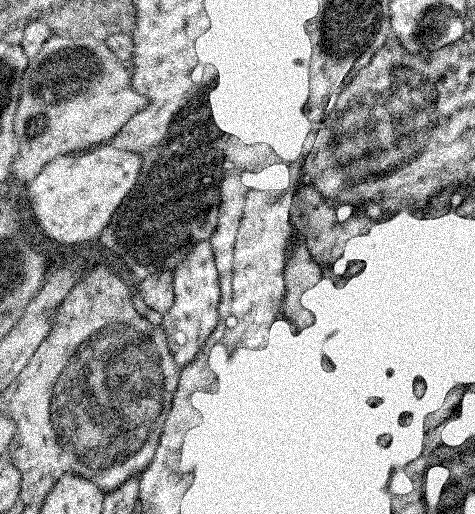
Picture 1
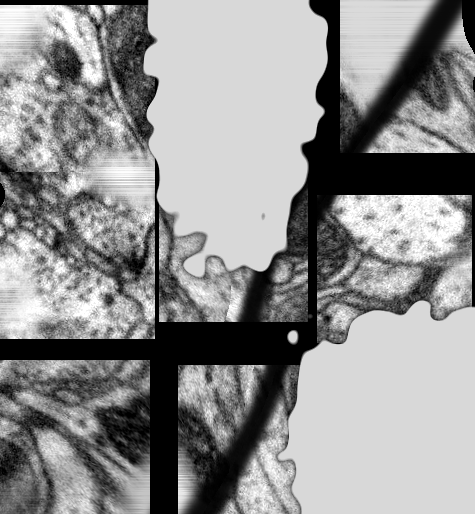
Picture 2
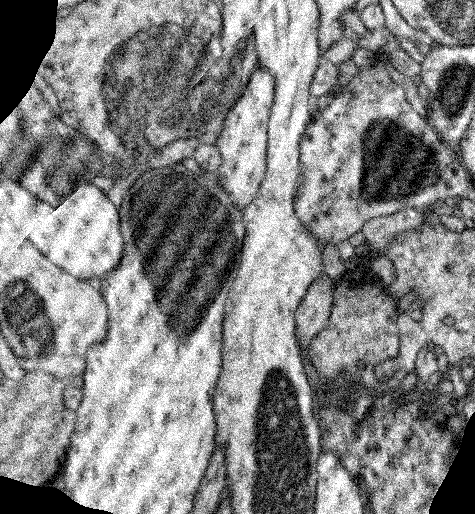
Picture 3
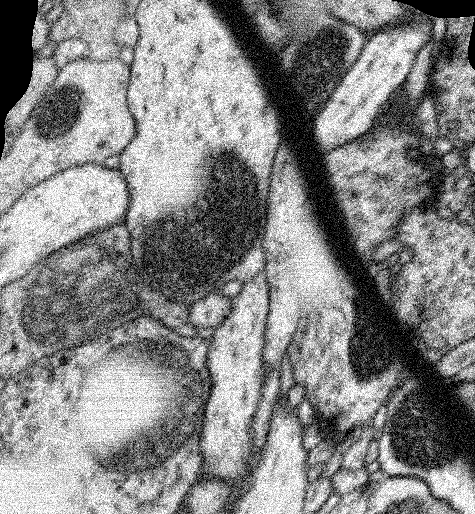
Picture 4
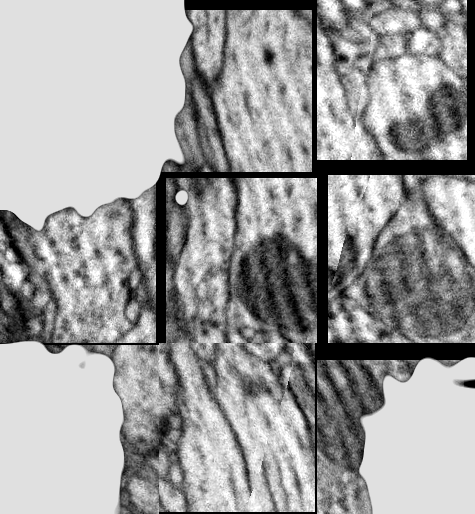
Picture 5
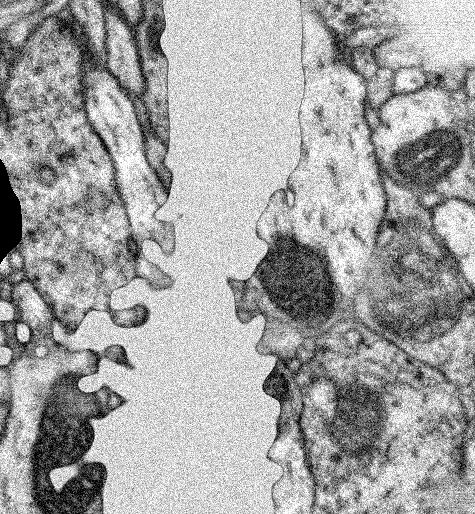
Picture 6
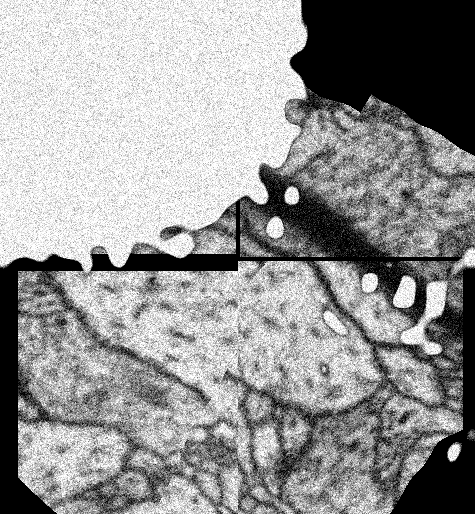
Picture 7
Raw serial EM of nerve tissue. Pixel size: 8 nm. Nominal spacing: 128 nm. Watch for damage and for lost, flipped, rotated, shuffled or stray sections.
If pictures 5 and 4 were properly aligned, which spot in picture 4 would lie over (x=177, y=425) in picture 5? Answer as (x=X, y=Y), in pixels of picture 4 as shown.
(x=319, y=395)

